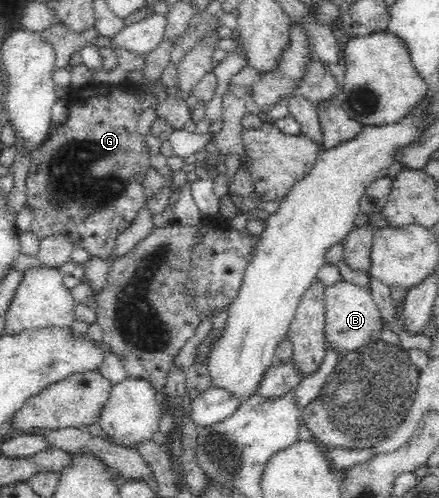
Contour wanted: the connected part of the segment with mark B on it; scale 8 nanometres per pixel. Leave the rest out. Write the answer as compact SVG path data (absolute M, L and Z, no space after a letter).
M340 279L326 286L324 299L326 306L324 333L327 346L331 345L342 355L380 338L381 326L384 321L377 304L371 297L370 289L355 284L353 281Z

